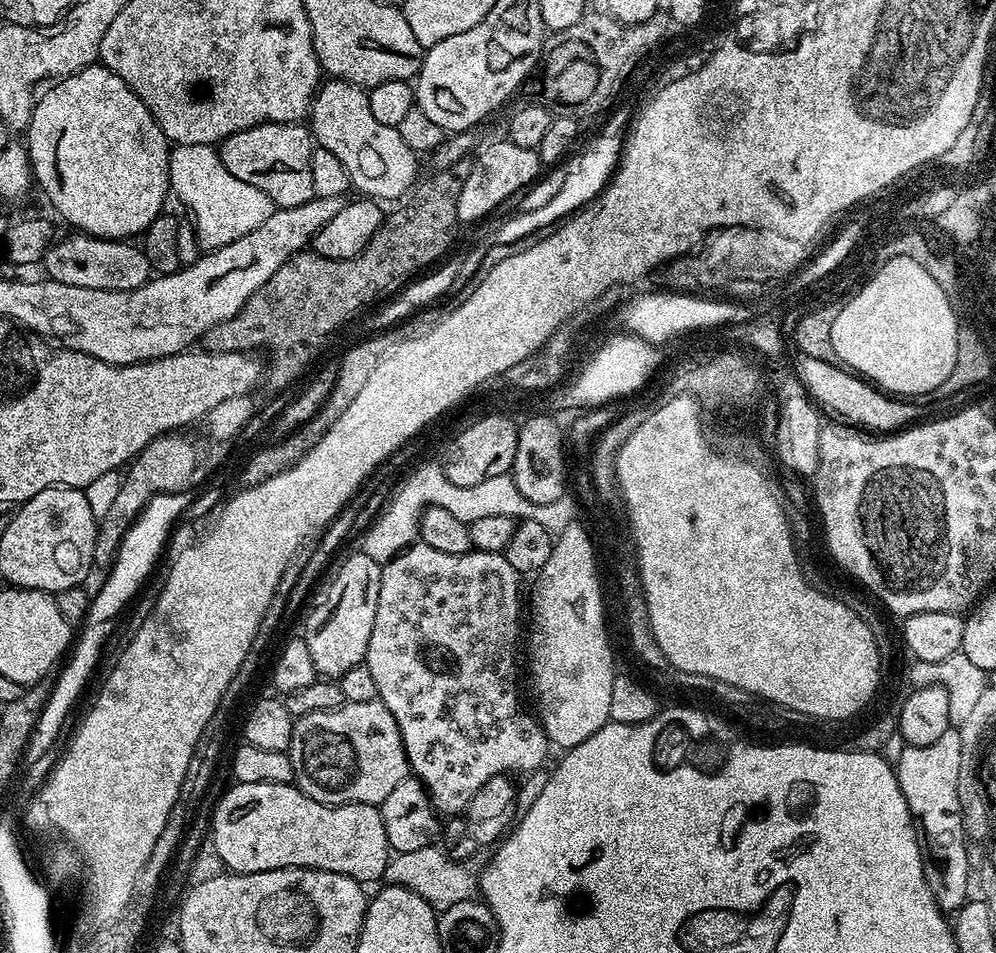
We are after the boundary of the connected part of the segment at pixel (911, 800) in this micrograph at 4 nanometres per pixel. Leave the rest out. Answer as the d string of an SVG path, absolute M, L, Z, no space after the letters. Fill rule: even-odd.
M950 730L942 734L930 746L914 746L905 744L902 750L902 758L894 761L896 777L900 783L908 809L912 811L912 819L918 825L922 833L922 844L926 849L924 873L928 879L930 890L934 894L937 903L942 906L956 904L960 906L967 901L966 884L970 873L970 864L967 860L967 834L964 833L964 816L962 802L958 794L958 774L961 769L962 738L959 731Z

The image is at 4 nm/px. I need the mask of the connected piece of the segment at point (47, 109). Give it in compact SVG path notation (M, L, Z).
M97 62L89 68L84 68L64 80L57 80L51 86L45 87L39 93L26 129L26 135L28 135L28 140L26 139L28 158L32 165L32 175L35 183L38 188L40 184L41 190L48 195L48 200L56 207L57 214L66 223L73 224L76 227L73 229L89 236L101 236L104 240L128 240L129 238L139 237L150 226L150 222L154 222L154 218L165 211L164 199L170 196L168 182L170 142L164 137L158 122L150 114L150 110L146 110L146 106L140 101L138 94L134 94L134 90L130 90L130 86L126 86L126 82L122 82L122 78L118 78L118 74L114 74L103 64Z

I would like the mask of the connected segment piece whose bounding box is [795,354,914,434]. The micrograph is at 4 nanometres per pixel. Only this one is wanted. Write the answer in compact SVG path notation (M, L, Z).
M796 356L796 368L798 377L804 385L804 391L821 409L829 408L832 412L837 412L837 417L843 418L849 425L861 426L865 424L868 428L881 428L881 433L888 434L893 430L903 429L905 426L913 423L914 408L902 406L902 400L888 400L882 394L874 392L876 376L866 376L860 368L851 365L850 362L842 362L835 358L825 358L823 356Z

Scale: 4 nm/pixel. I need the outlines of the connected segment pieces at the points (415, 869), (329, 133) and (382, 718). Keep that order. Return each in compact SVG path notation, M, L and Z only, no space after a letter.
M431 844L413 852L396 854L389 861L383 879L388 884L398 884L414 890L439 914L477 895L480 876L489 859L489 855L483 851L469 859L455 861L441 847Z
M335 78L325 79L312 99L311 120L310 131L315 143L330 150L330 154L335 154L338 162L346 166L348 183L360 191L357 193L385 202L396 200L400 195L403 197L417 183L417 152L402 142L399 128L382 126L382 122L374 119L368 93L359 84Z
M378 698L370 702L345 702L341 708L327 712L318 710L295 717L292 741L287 750L292 763L295 787L305 792L314 802L323 804L374 804L381 805L394 786L410 776L402 734L394 714Z

